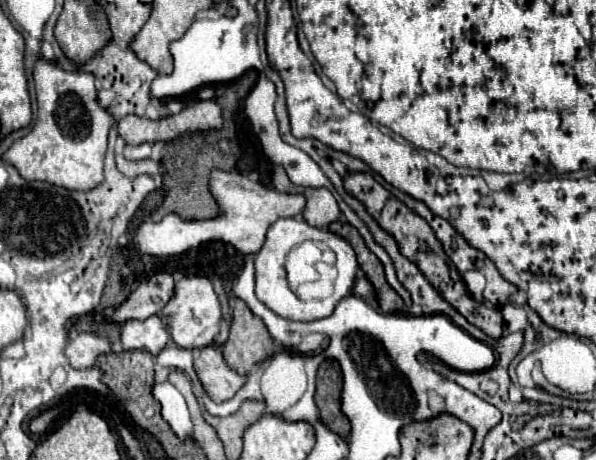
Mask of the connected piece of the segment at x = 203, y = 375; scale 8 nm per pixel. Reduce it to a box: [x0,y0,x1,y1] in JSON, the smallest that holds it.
[195,342,245,402]

